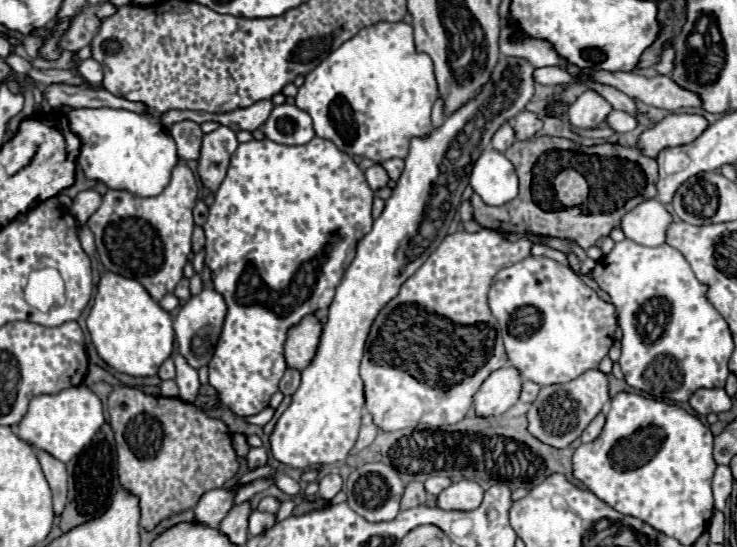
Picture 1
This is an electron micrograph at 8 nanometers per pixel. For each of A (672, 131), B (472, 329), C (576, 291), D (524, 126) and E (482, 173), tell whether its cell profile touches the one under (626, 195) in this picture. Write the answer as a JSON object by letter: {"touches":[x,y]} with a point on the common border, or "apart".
{"A":{"touches":[644,152]},"B":{"touches":[489,229]},"C":"apart","D":{"touches":[526,139]},"E":{"touches":[517,186]}}

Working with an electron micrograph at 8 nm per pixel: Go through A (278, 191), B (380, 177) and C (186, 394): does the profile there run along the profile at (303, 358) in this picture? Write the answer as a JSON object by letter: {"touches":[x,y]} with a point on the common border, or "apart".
{"A":{"touches":[286,336]},"B":"apart","C":"apart"}

